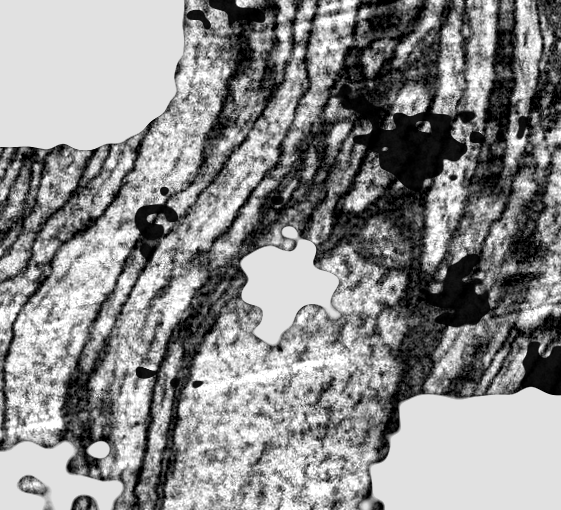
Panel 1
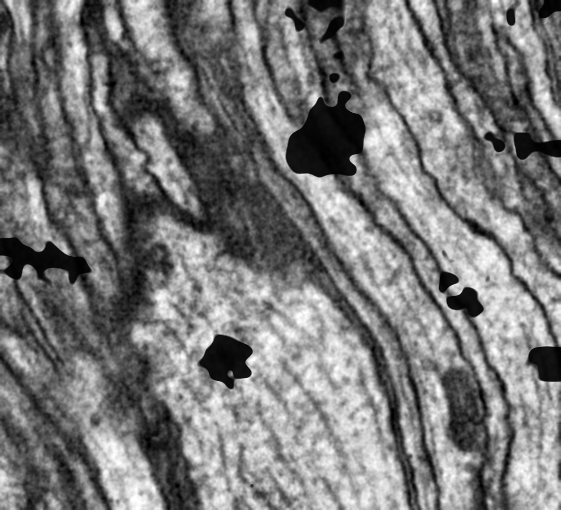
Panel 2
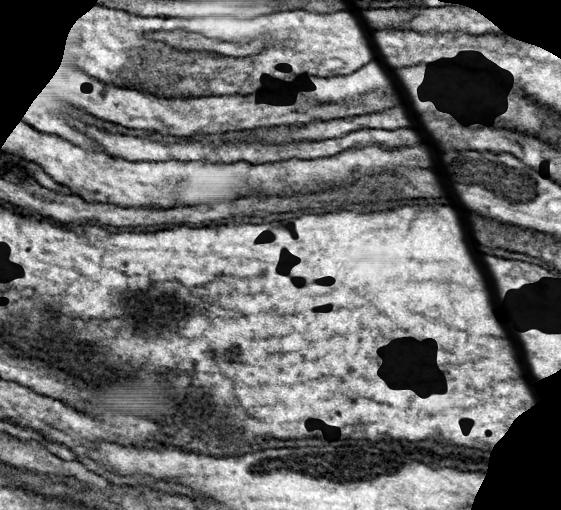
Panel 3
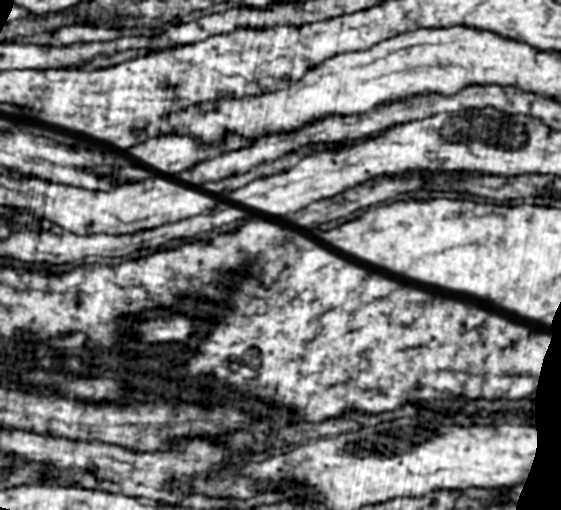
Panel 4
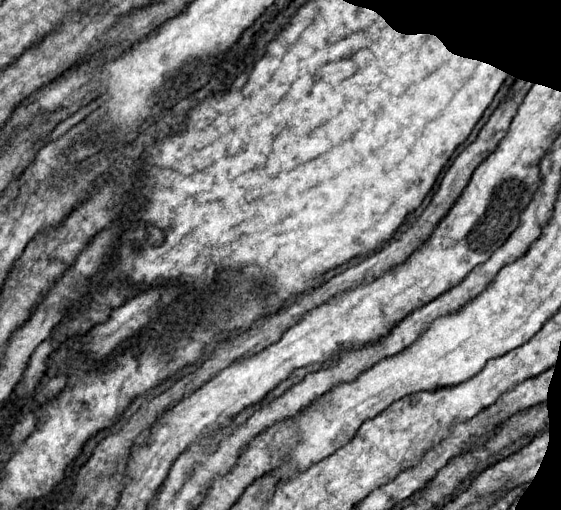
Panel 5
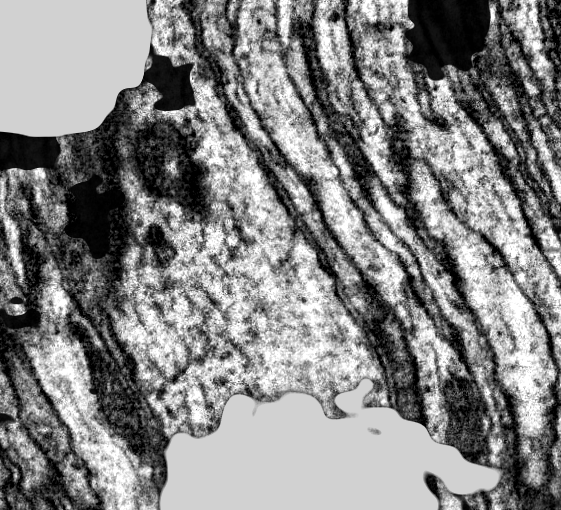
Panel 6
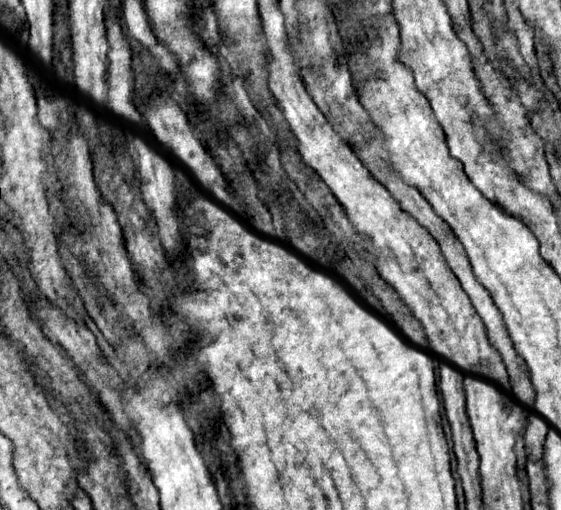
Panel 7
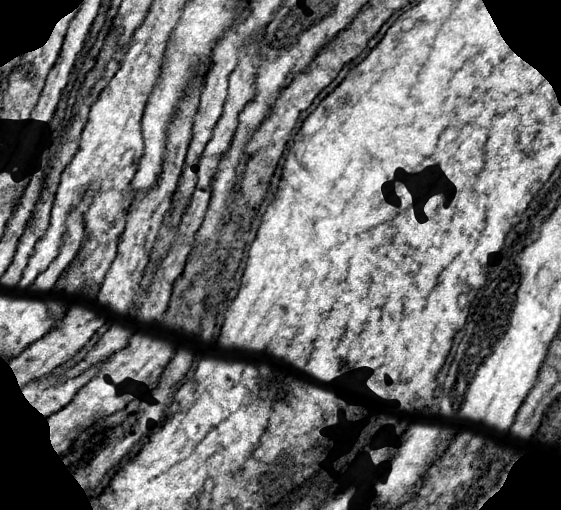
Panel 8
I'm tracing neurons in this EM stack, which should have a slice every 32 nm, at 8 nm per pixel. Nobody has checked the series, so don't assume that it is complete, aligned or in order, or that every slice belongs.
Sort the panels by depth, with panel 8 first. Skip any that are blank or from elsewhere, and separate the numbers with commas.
8, 3, 6, 4, 5, 2, 7, 1

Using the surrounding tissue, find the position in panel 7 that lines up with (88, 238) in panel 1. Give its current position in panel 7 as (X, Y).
(500, 221)

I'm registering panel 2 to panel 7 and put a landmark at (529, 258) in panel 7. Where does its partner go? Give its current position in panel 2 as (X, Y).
(501, 275)

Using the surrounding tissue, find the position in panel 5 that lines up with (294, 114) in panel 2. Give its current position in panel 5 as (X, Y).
(224, 419)

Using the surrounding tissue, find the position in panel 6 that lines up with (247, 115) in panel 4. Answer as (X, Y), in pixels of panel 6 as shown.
(420, 188)

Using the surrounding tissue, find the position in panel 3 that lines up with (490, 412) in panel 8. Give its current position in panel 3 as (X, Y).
(265, 502)

